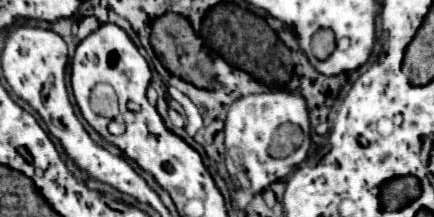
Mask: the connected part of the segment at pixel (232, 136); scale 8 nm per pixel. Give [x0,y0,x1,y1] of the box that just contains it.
[224,91,310,195]

